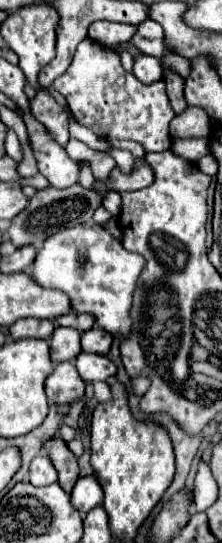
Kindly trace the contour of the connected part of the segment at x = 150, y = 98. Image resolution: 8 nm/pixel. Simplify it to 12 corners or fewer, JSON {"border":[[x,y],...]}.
{"border":[[82,40],[52,88],[102,138],[172,144],[165,83]]}

